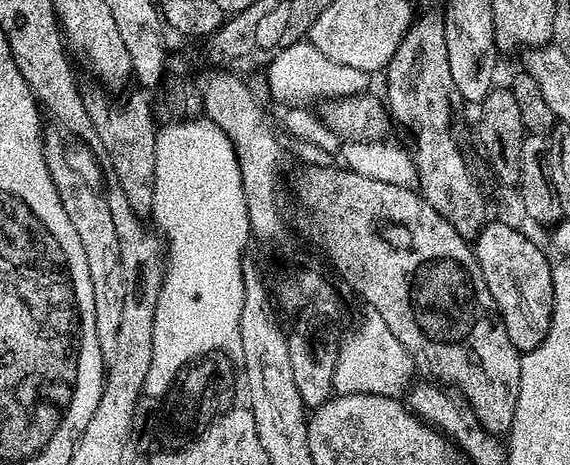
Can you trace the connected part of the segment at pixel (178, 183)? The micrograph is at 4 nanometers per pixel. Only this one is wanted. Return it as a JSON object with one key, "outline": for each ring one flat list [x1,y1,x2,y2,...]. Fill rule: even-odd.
{"outline":[[206,117,192,118,187,121,184,127,171,127,175,125,167,125,167,127,158,132,155,136,155,144,157,145,157,173,155,174,155,192,153,193,153,209,150,213,150,218,155,219,154,226,158,228,160,232,165,236,165,270,163,272,163,288,161,289,161,297,157,299,157,313,153,313,153,354,159,355,159,363,181,363,185,367,192,359,198,359,201,355,208,353,215,353,215,339,223,339,223,327,235,327,235,343,241,343,241,305,245,305,245,283,243,281,243,265,245,262,245,256,243,256,243,250,247,247,247,242,252,242,253,236,251,234,251,226,249,225,249,213,247,212,247,206,245,205,245,193,243,192,243,186,241,185,241,169,239,168,239,162,235,156,235,150,233,145,229,141,229,137,220,127,211,122],[159,343,171,343,171,347,163,347,163,351,159,351]]}

